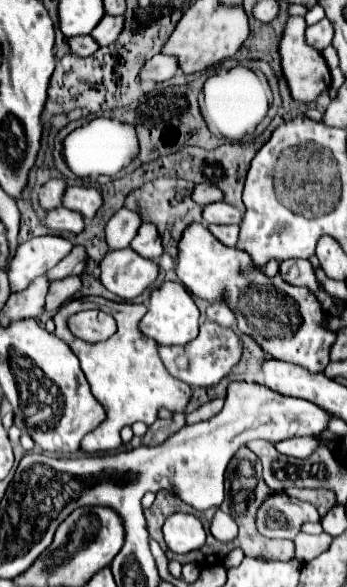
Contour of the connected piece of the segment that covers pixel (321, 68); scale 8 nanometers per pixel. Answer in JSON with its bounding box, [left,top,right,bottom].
[278,17,330,105]

